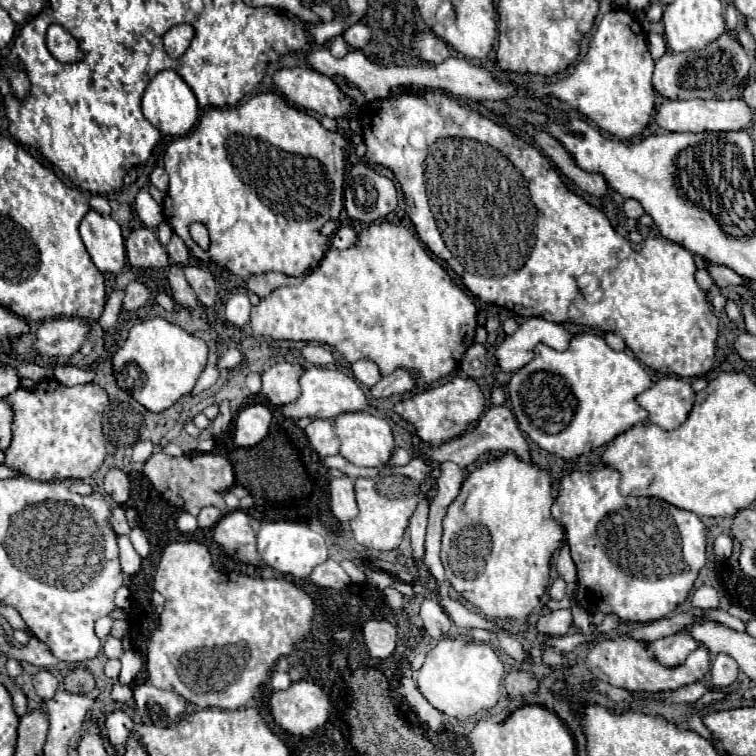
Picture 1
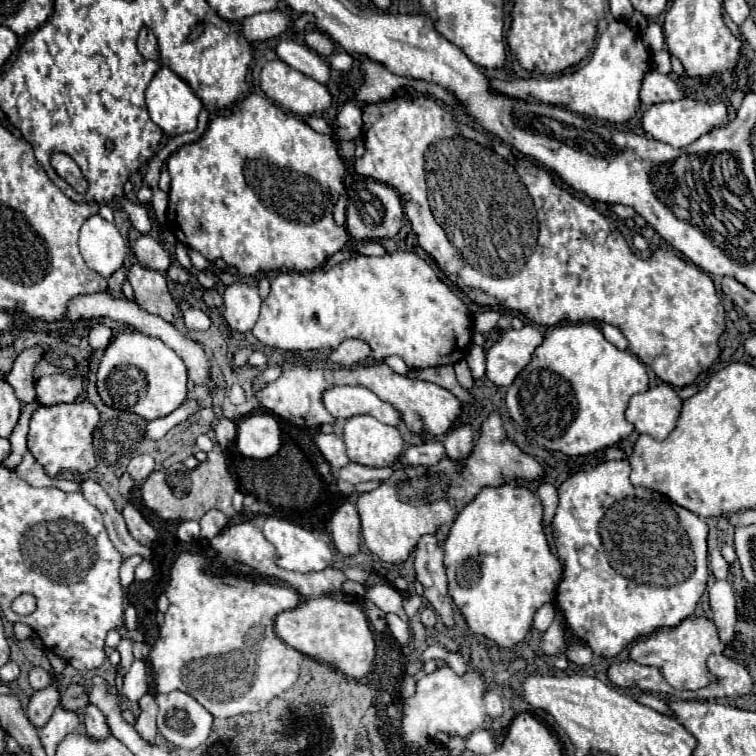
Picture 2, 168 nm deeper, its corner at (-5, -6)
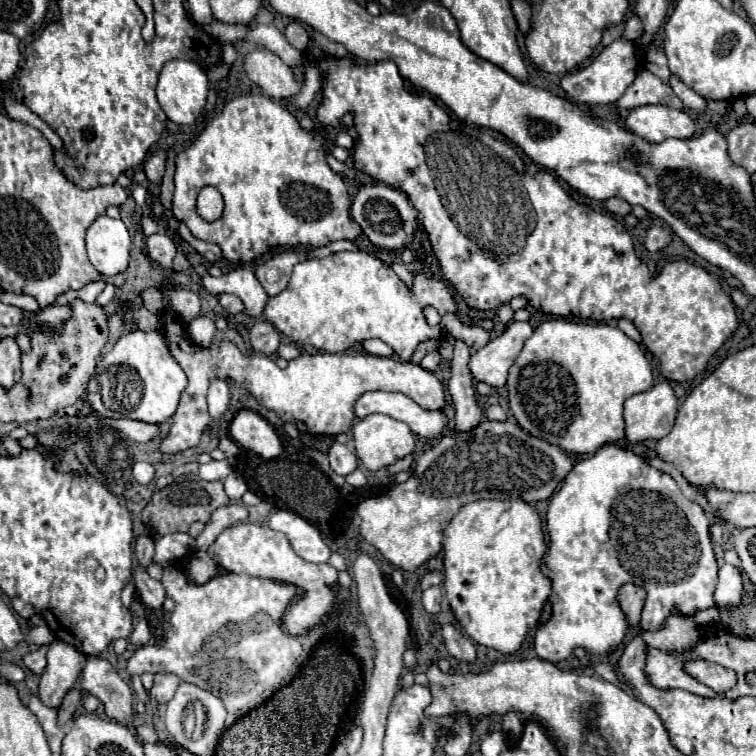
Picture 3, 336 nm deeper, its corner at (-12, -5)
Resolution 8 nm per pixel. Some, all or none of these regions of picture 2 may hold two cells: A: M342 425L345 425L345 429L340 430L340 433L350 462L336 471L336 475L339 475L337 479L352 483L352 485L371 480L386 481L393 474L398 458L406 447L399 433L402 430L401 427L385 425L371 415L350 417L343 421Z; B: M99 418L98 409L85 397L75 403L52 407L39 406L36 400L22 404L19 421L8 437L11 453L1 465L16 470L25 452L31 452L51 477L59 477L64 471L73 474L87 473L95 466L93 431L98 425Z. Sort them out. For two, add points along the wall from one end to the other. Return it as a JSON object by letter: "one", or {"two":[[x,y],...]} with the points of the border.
{"A":{"two":[[350,462],[358,462],[372,467],[393,467]]},"B":{"two":[[39,407],[30,415],[28,422],[28,451]]}}

